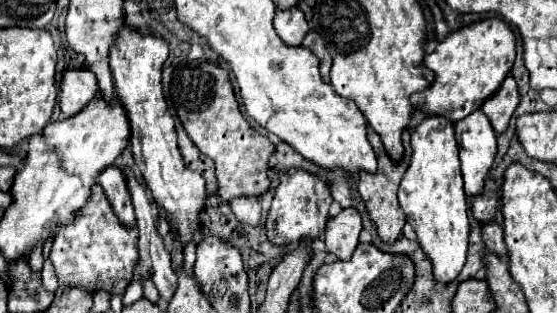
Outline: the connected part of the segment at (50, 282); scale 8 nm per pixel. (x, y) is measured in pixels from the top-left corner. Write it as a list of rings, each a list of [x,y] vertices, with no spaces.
[[[45,260],[45,264],[43,264],[43,286],[49,292],[55,292],[59,288],[59,282],[57,282],[57,276],[55,276],[55,270],[53,270],[53,264],[49,260]]]

